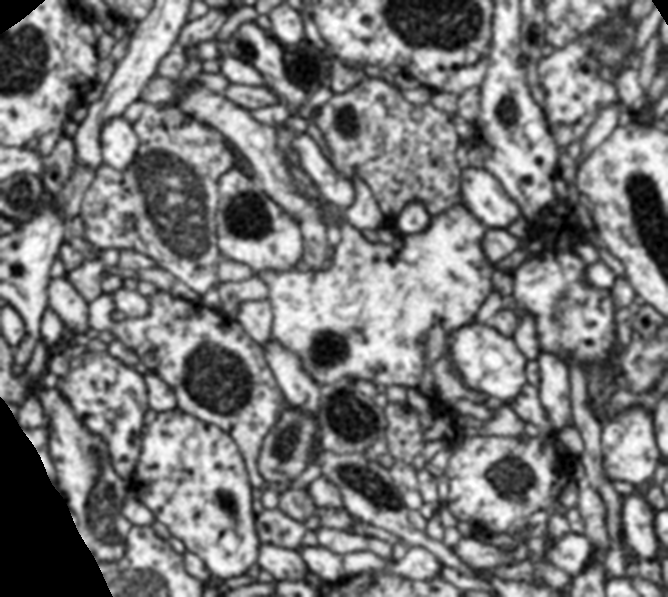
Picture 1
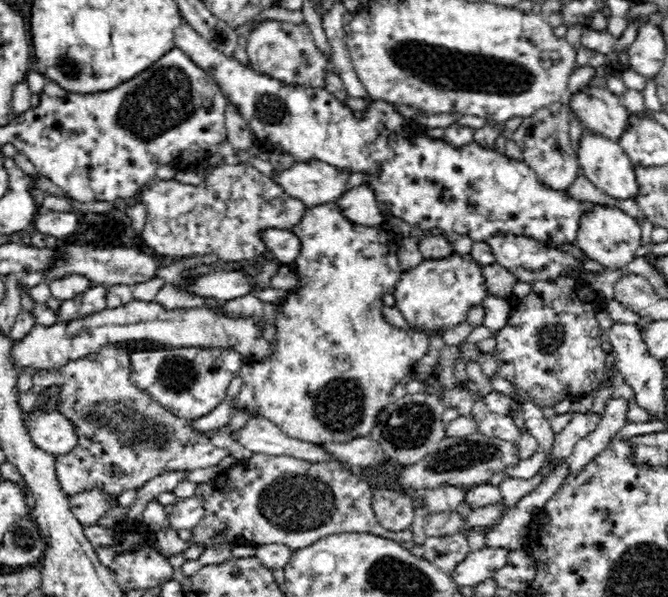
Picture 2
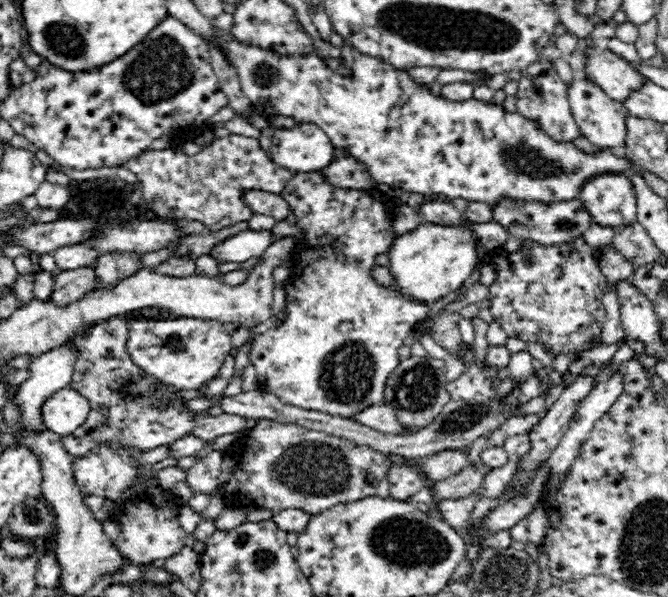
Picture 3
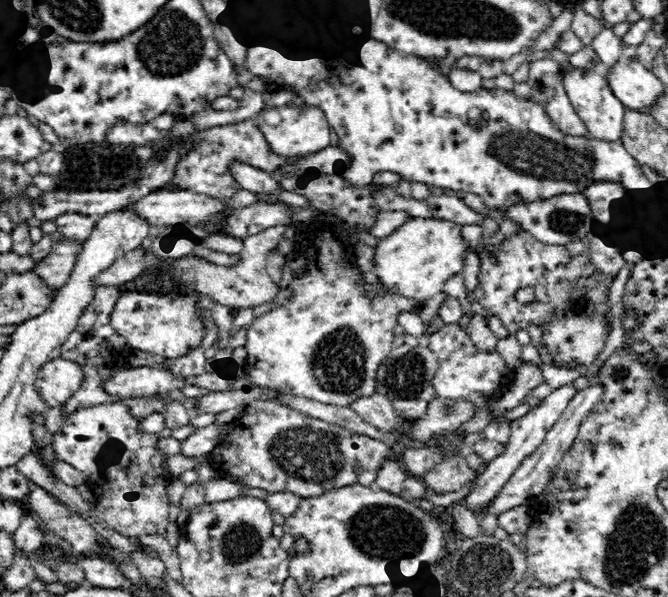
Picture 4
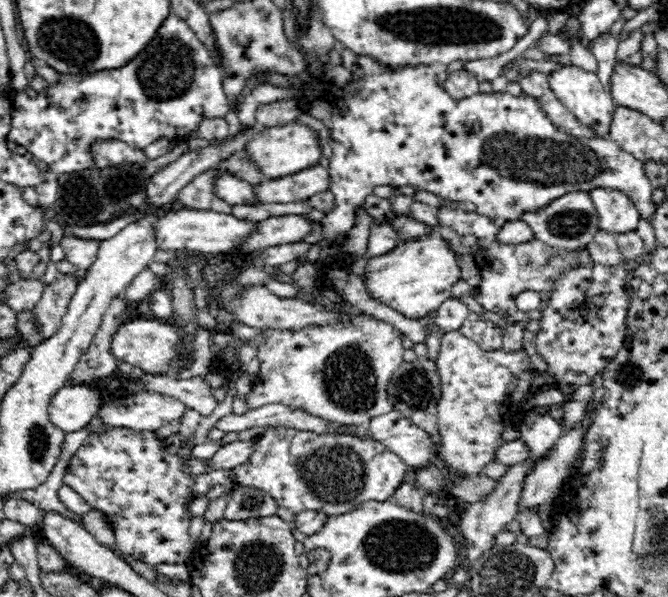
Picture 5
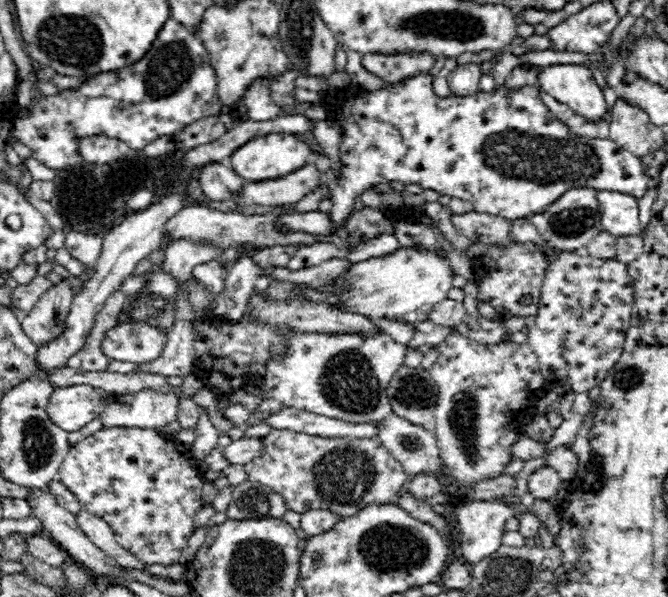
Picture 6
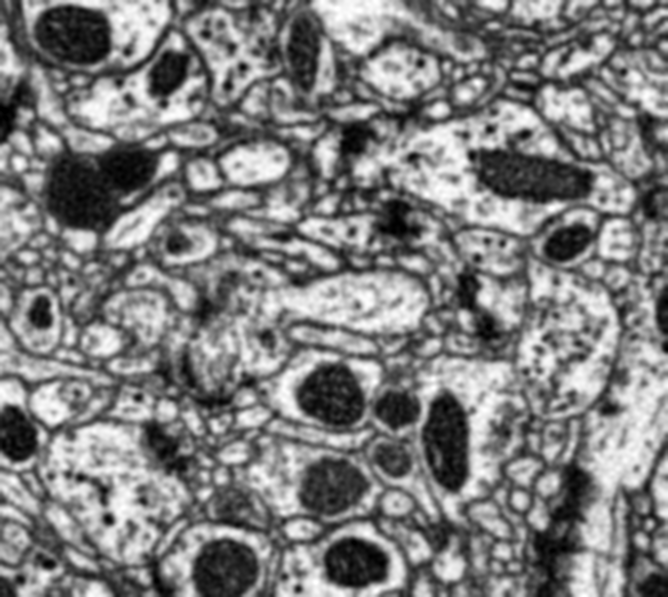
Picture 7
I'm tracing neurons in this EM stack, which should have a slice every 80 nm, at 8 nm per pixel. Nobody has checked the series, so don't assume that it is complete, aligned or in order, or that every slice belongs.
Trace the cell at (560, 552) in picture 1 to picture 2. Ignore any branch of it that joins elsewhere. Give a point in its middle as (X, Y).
(664, 337)

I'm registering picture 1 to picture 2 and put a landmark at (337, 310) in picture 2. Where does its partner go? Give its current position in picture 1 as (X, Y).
(395, 293)

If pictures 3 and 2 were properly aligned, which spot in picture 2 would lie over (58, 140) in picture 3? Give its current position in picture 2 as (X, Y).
(61, 166)

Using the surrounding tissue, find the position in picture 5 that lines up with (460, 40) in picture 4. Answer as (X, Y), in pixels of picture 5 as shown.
(452, 49)

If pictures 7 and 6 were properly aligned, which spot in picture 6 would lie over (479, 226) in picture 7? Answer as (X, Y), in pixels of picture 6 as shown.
(486, 208)

